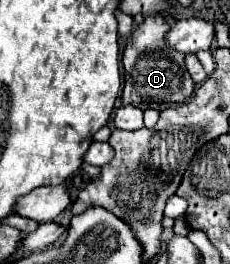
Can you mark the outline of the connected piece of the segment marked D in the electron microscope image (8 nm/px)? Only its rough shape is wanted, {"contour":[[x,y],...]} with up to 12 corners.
{"contour":[[147,16],[125,42],[123,106],[193,94],[171,26]]}

